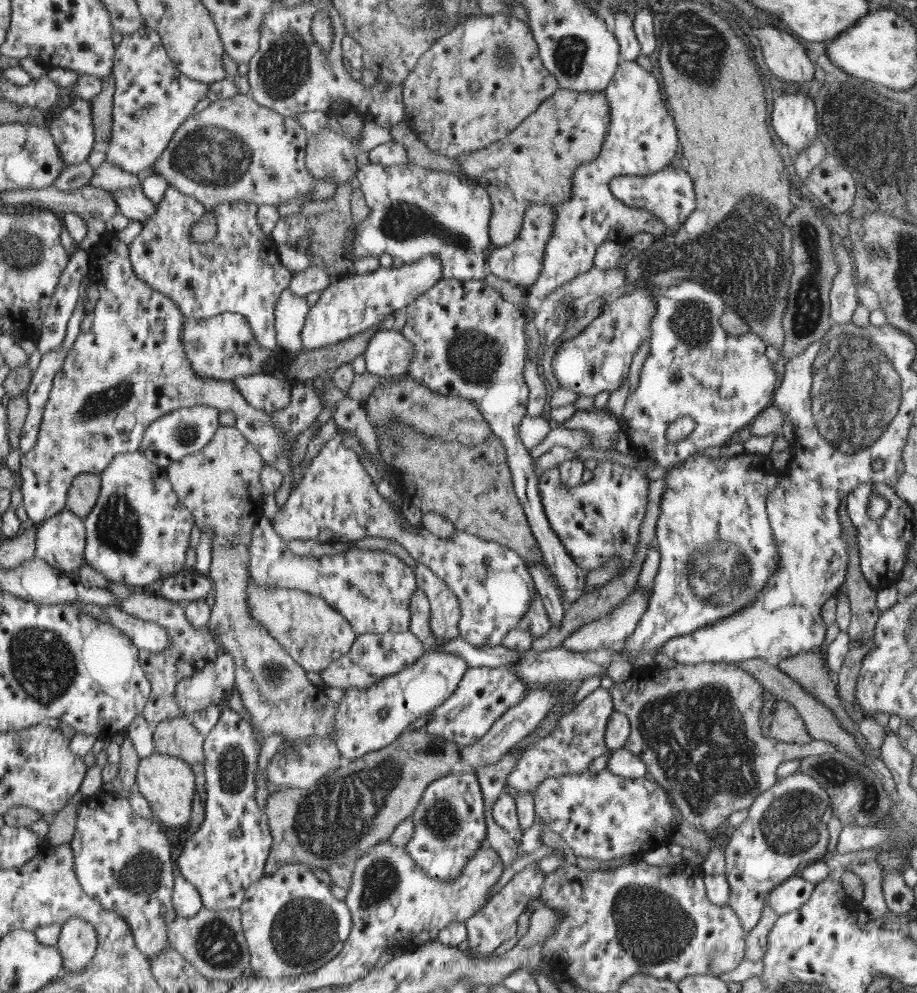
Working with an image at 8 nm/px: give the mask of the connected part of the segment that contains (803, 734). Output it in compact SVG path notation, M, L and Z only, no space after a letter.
M775 701L774 719L771 722L769 736L778 742L792 745L805 745L814 738L807 731L806 725L794 706L786 701Z

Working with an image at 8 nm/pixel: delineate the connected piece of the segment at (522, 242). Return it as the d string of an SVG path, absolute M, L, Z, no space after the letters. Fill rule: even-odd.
M530 204L530 208L524 214L522 230L516 236L516 240L504 247L496 247L488 256L487 264L490 273L498 278L513 282L518 286L529 288L536 282L543 267L545 244L550 239L554 225L554 205Z

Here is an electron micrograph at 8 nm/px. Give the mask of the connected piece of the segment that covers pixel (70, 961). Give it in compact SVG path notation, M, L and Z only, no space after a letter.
M71 918L61 926L57 945L66 971L79 974L98 950L98 933L84 918Z

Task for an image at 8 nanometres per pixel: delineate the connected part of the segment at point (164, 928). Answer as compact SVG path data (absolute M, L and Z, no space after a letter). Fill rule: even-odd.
M101 791L84 800L78 808L76 832L71 840L72 852L75 853L75 870L78 872L80 884L104 909L111 910L123 917L134 934L135 945L138 946L148 960L160 957L165 949L171 947L169 927L177 920L178 915L173 902L170 902L172 886L175 886L172 874L172 856L170 842L160 826L152 819L141 817L124 795Z

